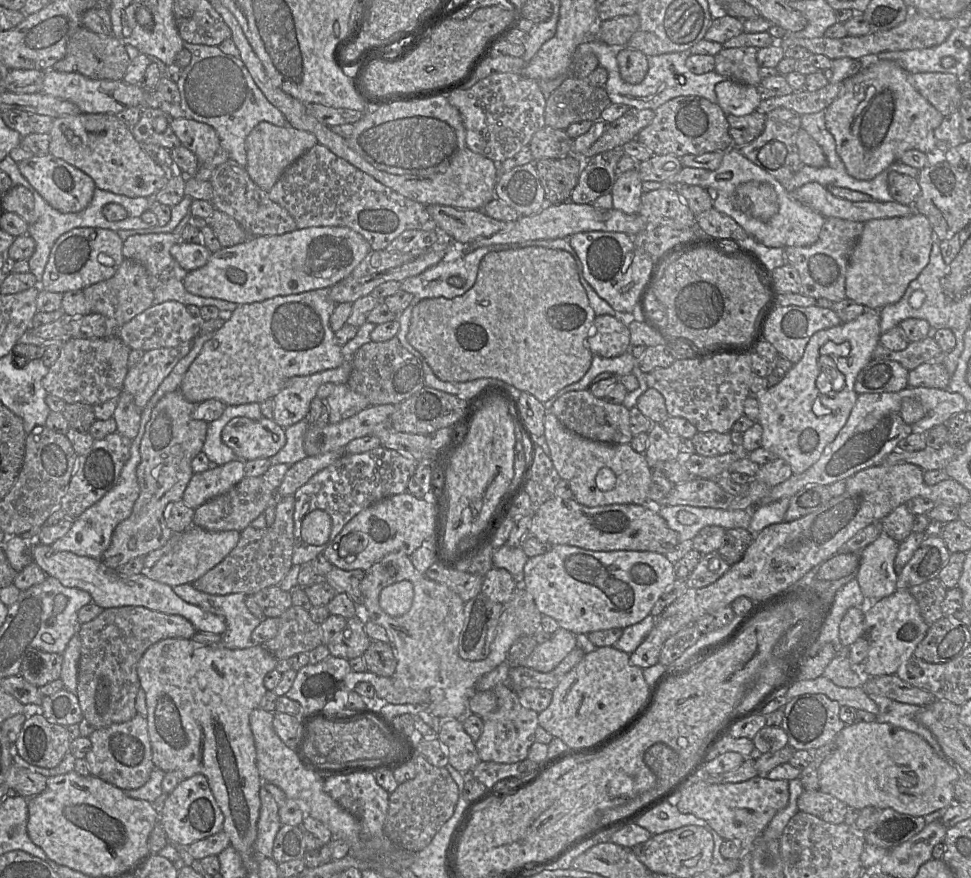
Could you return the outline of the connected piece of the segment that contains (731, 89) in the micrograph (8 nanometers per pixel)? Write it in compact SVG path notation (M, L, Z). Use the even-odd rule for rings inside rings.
M725 80L715 87L718 105L724 113L733 116L746 116L756 111L761 97L758 87Z

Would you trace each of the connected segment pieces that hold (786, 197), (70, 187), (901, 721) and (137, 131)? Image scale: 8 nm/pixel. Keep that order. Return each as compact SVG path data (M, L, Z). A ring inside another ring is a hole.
M737 147L724 152L721 165L709 173L703 188L708 191L714 202L713 207L717 211L730 216L753 240L769 248L810 246L818 240L825 222L824 216L794 199L779 181L743 156Z
M46 154L34 155L17 163L21 174L42 198L54 209L62 213L77 213L84 210L91 202L96 189L93 179L83 171L57 158Z
M868 695L879 708L877 721L891 724L897 728L913 732L925 739L928 744L946 759L941 746L932 732L916 720L916 714L921 711L921 706L897 702L880 695Z
M143 107L140 120L133 127L132 135L139 143L159 145L167 150L181 146L170 123L174 120L162 110Z

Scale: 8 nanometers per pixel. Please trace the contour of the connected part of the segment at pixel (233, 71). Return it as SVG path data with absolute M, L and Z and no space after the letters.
M183 42L191 52L191 61L183 69L177 81L180 106L193 119L211 126L219 136L220 147L228 158L246 168L245 141L250 132L260 123L269 122L275 126L290 126L279 109L273 106L255 84L241 57L223 53L218 46Z

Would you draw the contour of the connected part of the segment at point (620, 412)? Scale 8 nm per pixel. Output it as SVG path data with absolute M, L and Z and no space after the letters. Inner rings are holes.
M589 389L565 393L553 403L550 412L568 429L593 441L630 444L633 438L629 409L623 404L613 404L604 398L597 398Z

